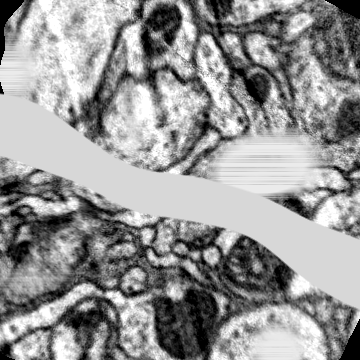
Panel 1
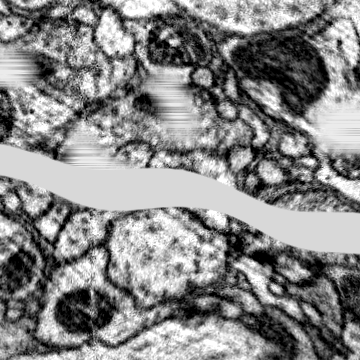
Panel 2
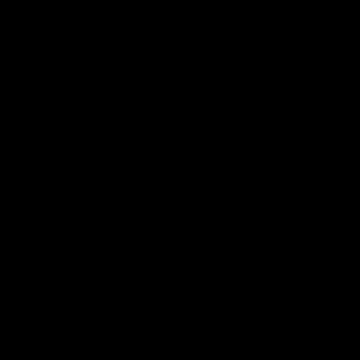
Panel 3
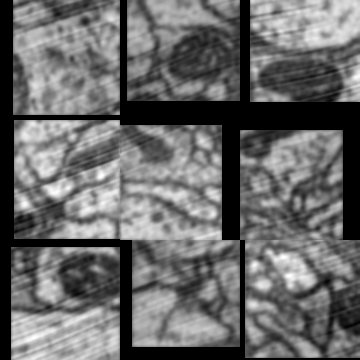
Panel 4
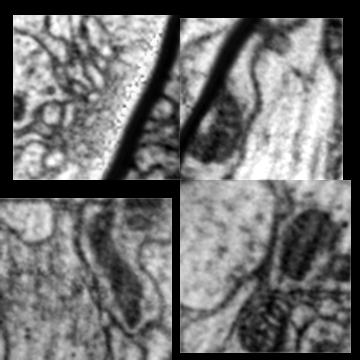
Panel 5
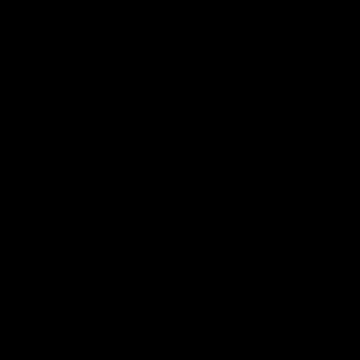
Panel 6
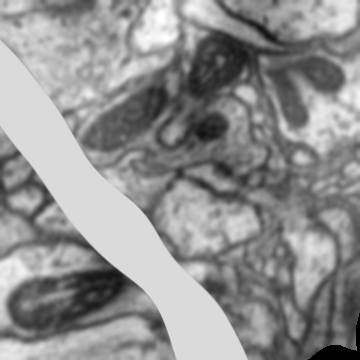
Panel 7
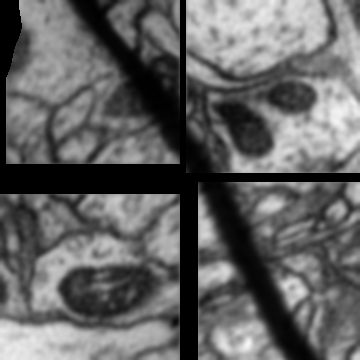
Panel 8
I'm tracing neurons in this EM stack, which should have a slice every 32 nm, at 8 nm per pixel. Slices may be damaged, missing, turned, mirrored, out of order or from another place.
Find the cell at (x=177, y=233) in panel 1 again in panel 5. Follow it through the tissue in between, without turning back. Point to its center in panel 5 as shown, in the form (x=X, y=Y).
(x=109, y=242)

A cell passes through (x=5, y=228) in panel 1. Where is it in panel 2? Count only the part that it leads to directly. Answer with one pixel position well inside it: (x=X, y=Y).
(x=323, y=294)

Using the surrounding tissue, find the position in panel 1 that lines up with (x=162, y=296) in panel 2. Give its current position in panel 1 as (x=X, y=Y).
(x=115, y=106)

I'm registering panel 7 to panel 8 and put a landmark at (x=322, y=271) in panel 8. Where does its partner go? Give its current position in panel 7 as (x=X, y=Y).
(x=352, y=233)

